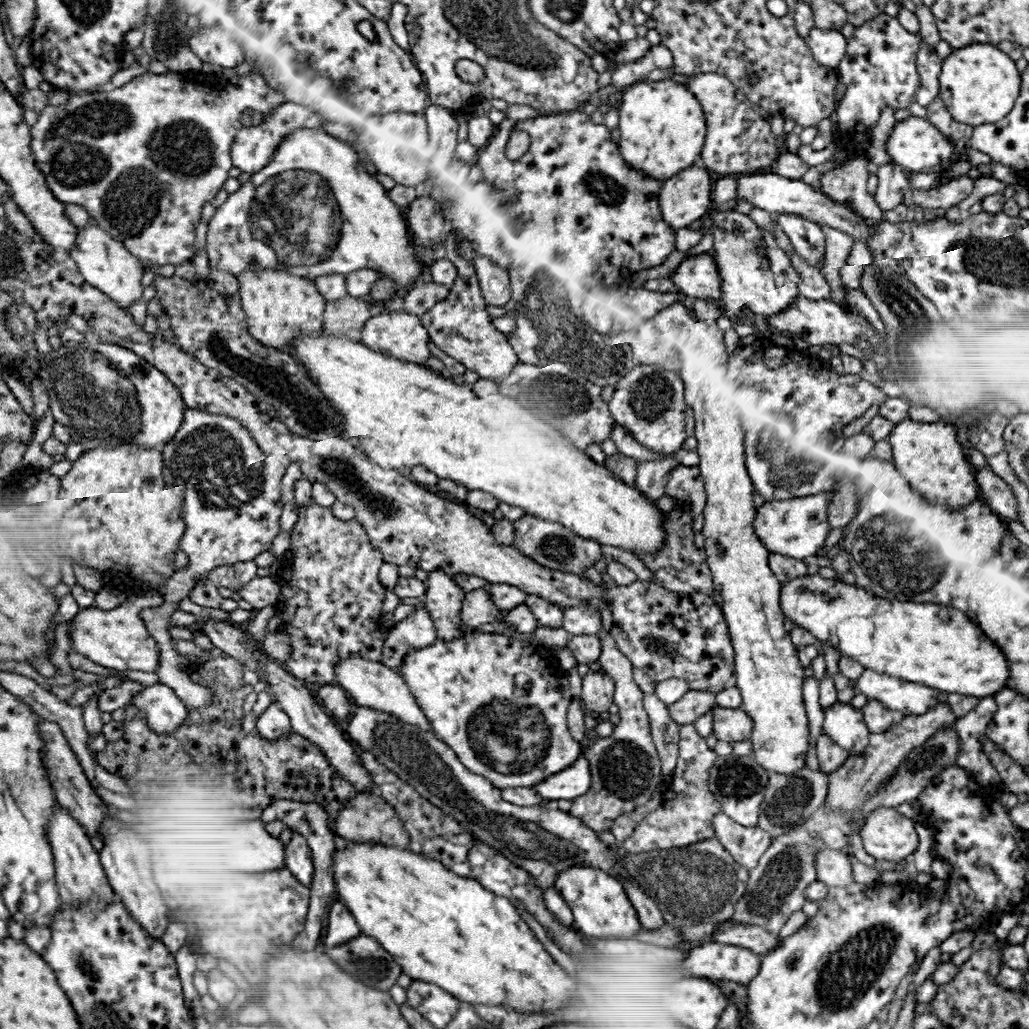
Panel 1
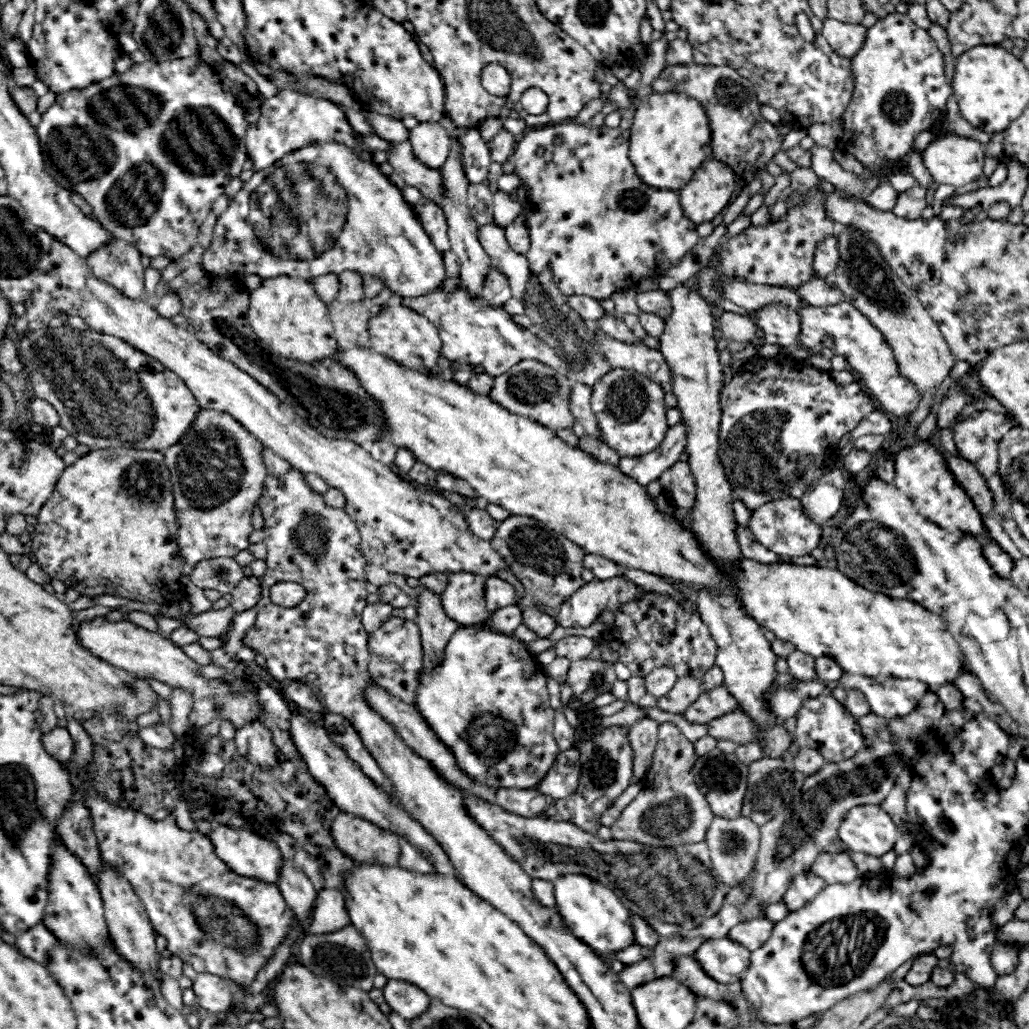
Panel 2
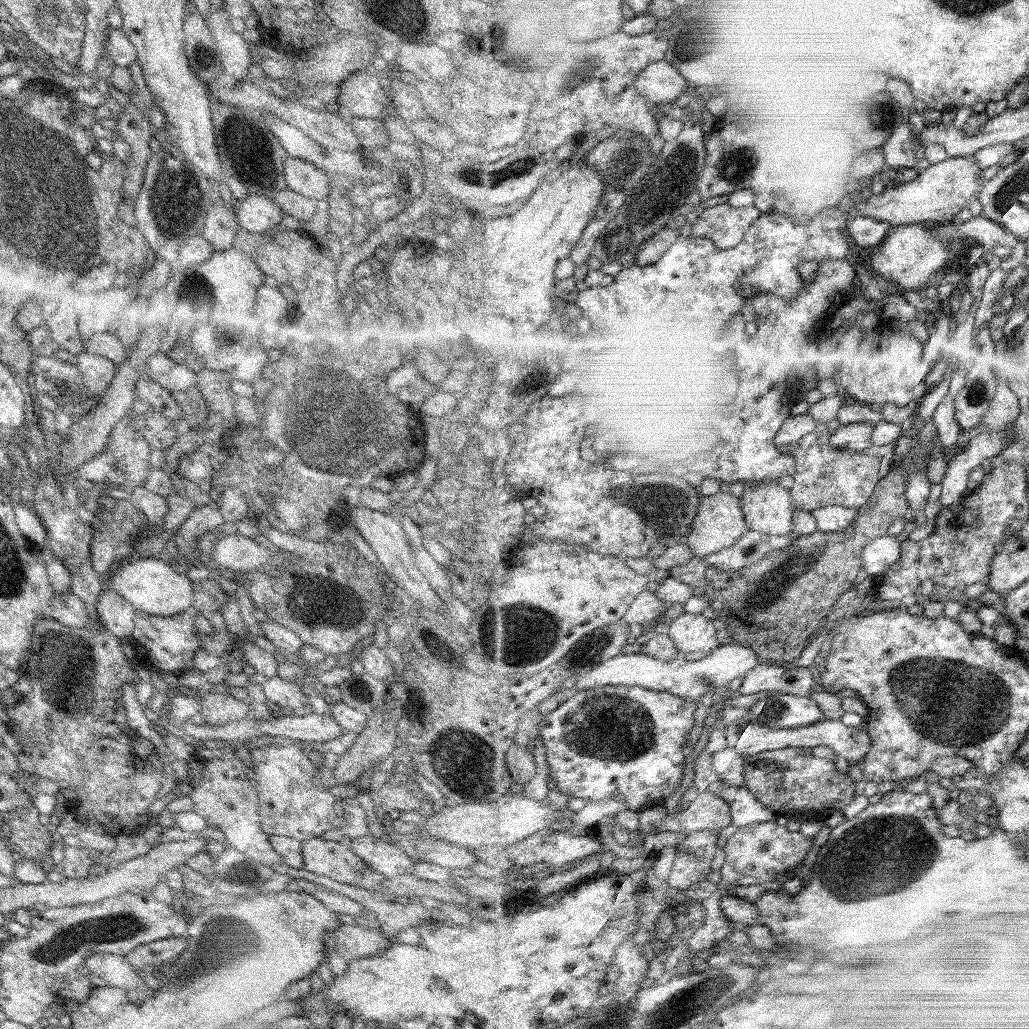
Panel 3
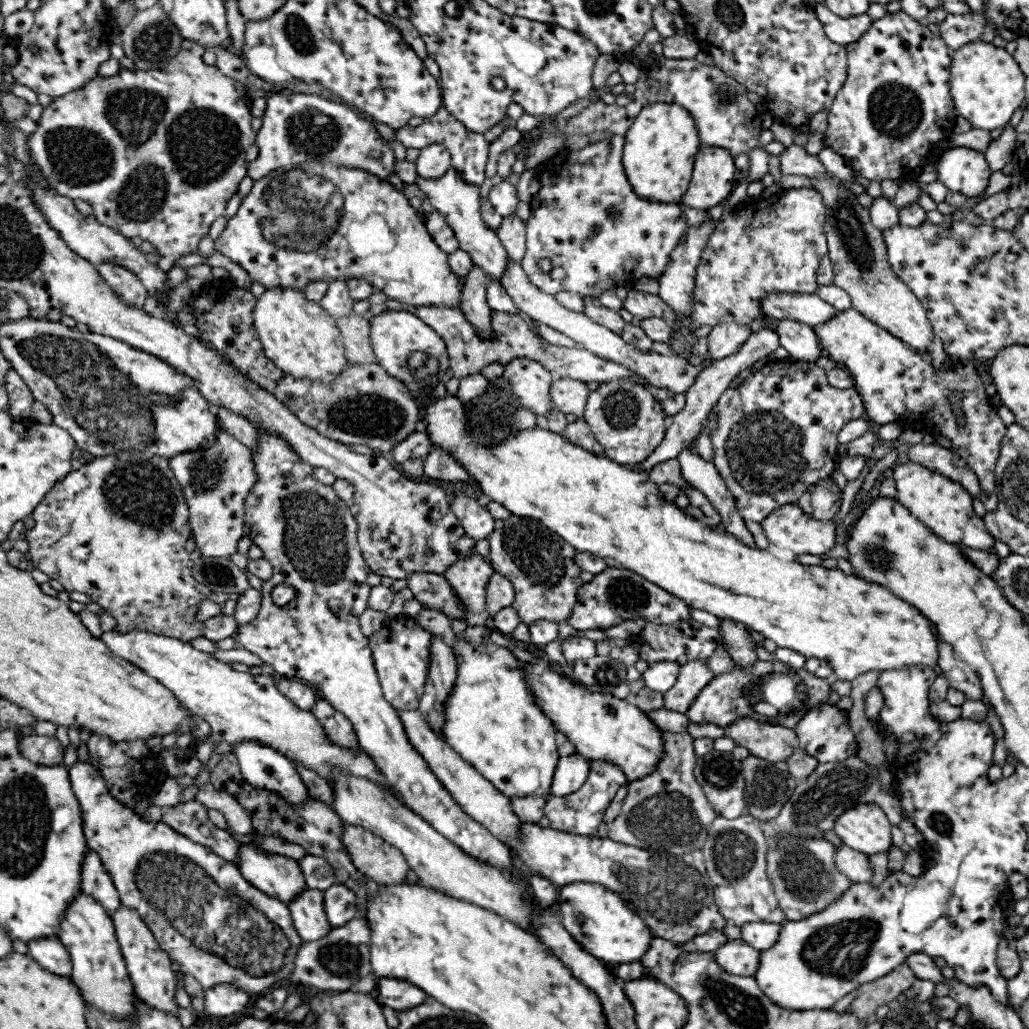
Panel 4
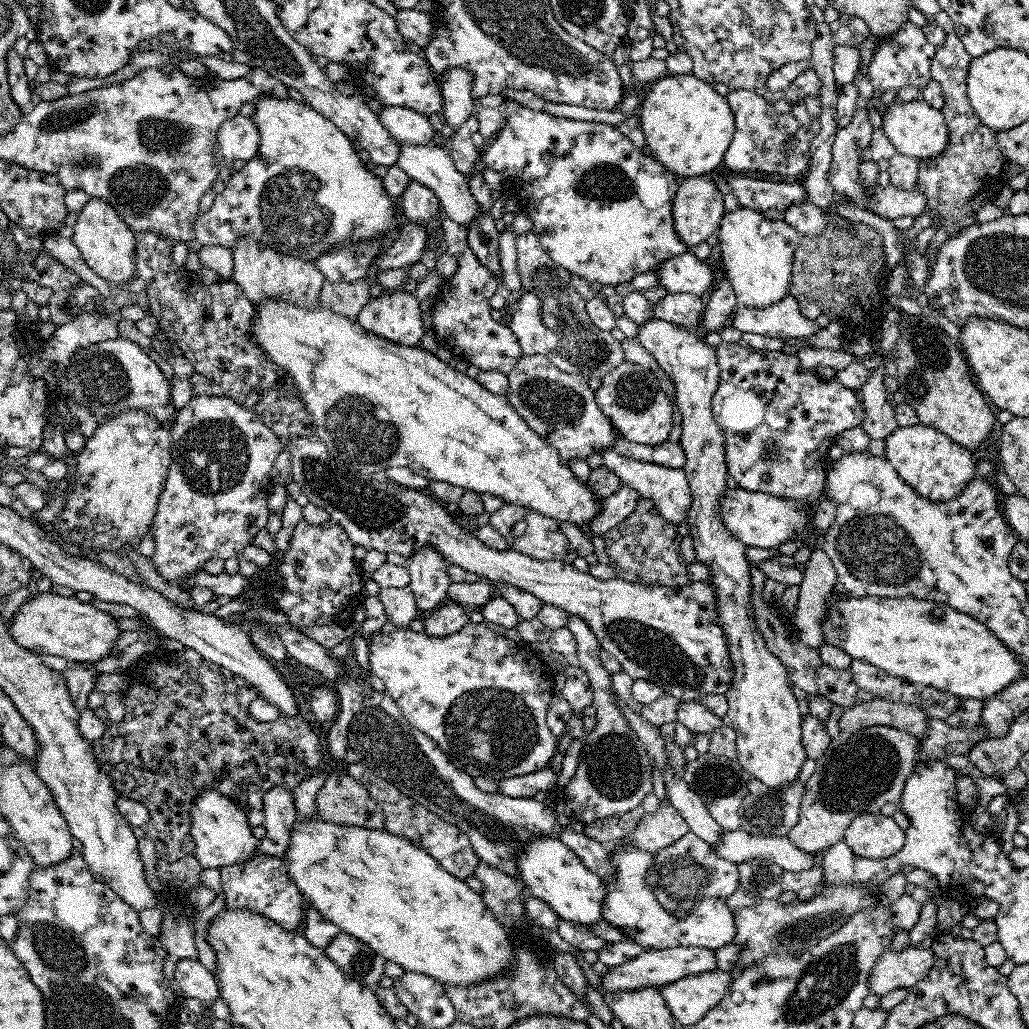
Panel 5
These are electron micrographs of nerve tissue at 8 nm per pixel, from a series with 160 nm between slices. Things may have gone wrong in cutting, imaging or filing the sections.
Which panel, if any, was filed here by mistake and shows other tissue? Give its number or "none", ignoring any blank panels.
3

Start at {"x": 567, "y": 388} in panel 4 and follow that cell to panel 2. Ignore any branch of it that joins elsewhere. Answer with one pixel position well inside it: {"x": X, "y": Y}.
{"x": 579, "y": 398}

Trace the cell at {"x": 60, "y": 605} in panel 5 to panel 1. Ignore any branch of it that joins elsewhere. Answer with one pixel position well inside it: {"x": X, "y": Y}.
{"x": 118, "y": 639}

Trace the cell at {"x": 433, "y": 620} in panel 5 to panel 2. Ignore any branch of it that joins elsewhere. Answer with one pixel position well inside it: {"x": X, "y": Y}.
{"x": 464, "y": 600}

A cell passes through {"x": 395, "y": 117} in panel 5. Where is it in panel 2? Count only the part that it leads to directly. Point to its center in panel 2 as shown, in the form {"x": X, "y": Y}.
{"x": 429, "y": 143}

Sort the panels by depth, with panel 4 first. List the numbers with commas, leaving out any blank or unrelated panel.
4, 2, 1, 5

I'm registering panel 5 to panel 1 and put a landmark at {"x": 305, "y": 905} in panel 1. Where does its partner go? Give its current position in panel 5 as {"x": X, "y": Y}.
{"x": 287, "y": 902}

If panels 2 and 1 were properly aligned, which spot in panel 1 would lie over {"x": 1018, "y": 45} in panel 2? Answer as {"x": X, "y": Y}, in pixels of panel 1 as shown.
{"x": 1000, "y": 42}

